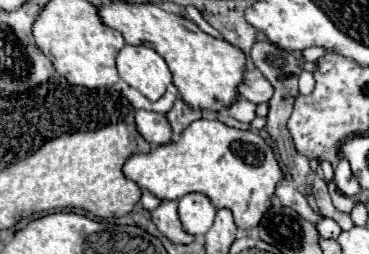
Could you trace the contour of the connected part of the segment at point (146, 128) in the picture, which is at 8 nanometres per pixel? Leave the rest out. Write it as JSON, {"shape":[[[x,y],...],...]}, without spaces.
{"shape":[[[138,109],[136,111],[136,129],[150,143],[168,143],[168,141],[172,141],[170,123],[168,123],[166,115],[162,115],[162,113]]]}

